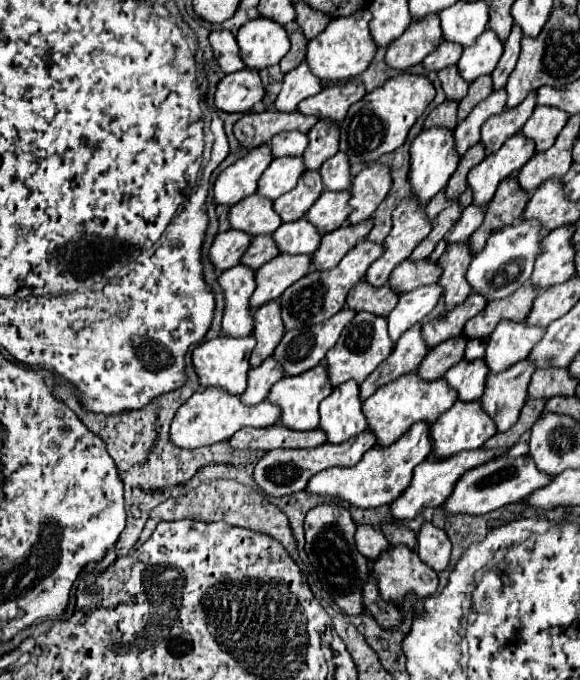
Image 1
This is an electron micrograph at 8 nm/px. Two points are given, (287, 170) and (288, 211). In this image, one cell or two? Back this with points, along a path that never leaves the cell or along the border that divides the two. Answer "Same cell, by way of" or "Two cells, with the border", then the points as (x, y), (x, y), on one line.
Two cells, with the border (274, 202), (283, 193), (288, 193), (291, 189), (294, 189), (306, 170)

